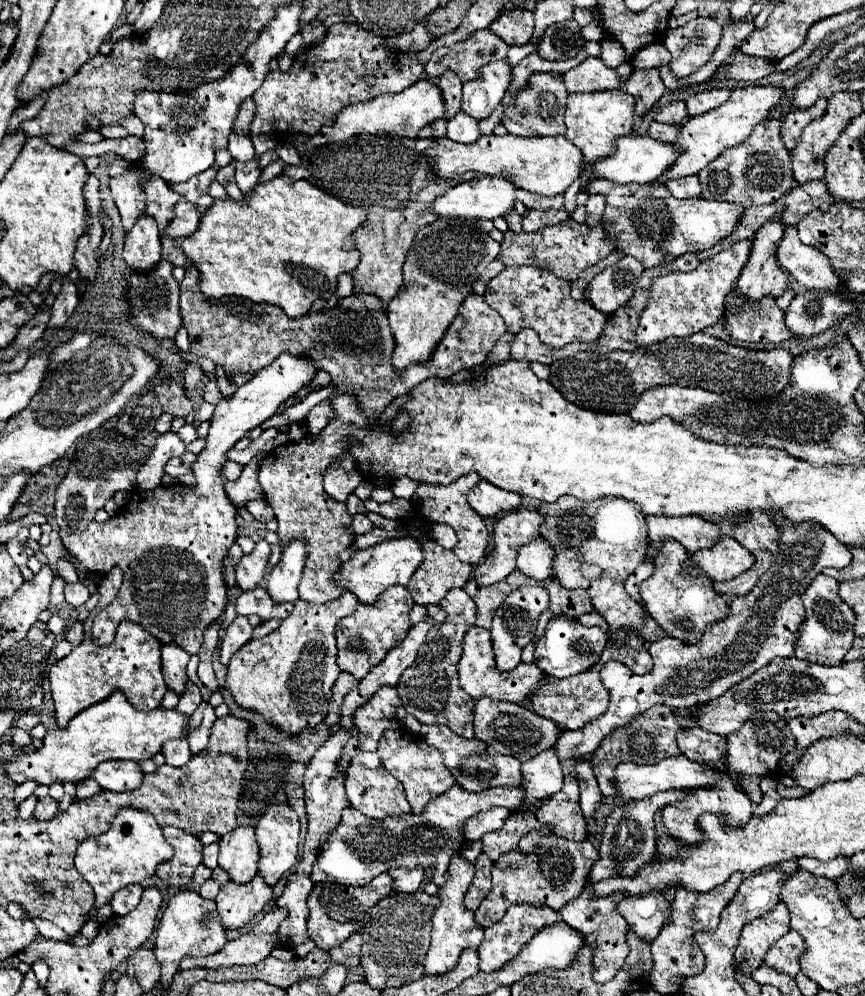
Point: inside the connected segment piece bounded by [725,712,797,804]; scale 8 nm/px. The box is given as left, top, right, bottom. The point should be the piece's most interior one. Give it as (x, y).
(755, 749)

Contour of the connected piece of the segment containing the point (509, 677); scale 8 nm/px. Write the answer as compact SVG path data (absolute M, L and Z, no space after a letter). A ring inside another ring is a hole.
M473 626L465 638L463 638L463 654L459 660L459 682L461 688L471 696L471 698L481 698L481 696L489 696L495 700L505 700L505 702L523 702L527 700L529 692L533 692L533 688L537 688L537 684L541 682L541 670L535 664L527 664L521 666L519 670L513 670L511 674L501 674L495 668L495 658L493 658L493 642L491 642L491 632L479 626Z

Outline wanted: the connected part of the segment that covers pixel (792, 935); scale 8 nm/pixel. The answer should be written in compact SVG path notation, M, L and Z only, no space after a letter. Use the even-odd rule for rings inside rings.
M789 930L785 936L781 936L767 952L765 956L765 966L783 972L791 978L797 976L799 972L799 956L803 952L803 940L797 932Z

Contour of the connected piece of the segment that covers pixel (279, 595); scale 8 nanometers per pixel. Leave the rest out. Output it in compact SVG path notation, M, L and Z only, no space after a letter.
M267 532L265 540L271 544L277 544L283 554L277 566L273 566L269 580L267 580L267 592L277 602L293 602L297 600L297 586L301 580L301 572L305 566L307 556L307 538L293 538L289 544L281 542L281 536L277 532Z

